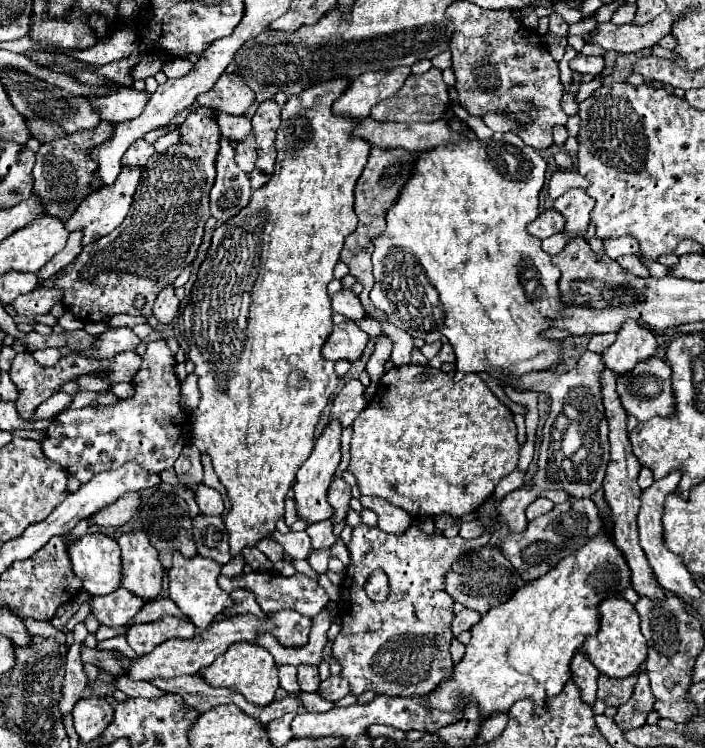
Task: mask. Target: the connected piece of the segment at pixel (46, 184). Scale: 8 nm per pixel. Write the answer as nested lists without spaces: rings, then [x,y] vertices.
[[[99,123],[95,129],[77,131],[63,139],[41,145],[41,149],[37,151],[37,163],[33,167],[33,195],[41,201],[45,215],[67,221],[77,211],[81,201],[85,201],[91,193],[99,191],[93,185],[97,161],[93,161],[89,153],[91,149],[109,141],[109,137],[113,137],[113,123]]]

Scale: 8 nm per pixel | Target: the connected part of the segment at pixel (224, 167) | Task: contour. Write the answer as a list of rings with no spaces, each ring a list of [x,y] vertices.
[[[221,139],[221,153],[217,157],[217,179],[211,189],[211,215],[217,221],[227,221],[245,209],[251,201],[249,175],[241,171],[233,159],[229,139]]]

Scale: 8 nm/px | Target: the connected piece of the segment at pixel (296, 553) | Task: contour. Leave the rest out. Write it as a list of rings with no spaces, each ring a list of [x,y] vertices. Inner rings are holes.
[[[273,531],[269,535],[273,541],[281,543],[285,553],[291,557],[291,559],[307,559],[309,551],[311,551],[311,539],[305,531],[289,531],[289,533],[279,533],[279,531]]]

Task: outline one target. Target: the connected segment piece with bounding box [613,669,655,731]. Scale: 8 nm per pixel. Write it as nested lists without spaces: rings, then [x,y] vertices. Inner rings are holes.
[[[641,669],[633,697],[625,705],[619,707],[619,713],[615,715],[613,721],[623,731],[645,725],[645,719],[647,719],[649,711],[653,711],[653,703],[655,703],[655,697],[653,697],[653,693],[649,689],[647,673]]]

